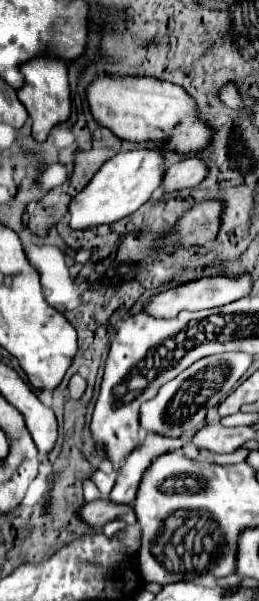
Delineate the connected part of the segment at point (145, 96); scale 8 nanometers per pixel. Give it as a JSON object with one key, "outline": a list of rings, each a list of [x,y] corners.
{"outline":[[[108,75],[96,77],[96,81],[86,89],[90,111],[94,119],[108,127],[124,141],[144,143],[144,141],[166,141],[170,151],[198,151],[210,145],[212,129],[196,117],[196,103],[186,91],[168,81],[154,77],[122,77],[112,79]]]}

